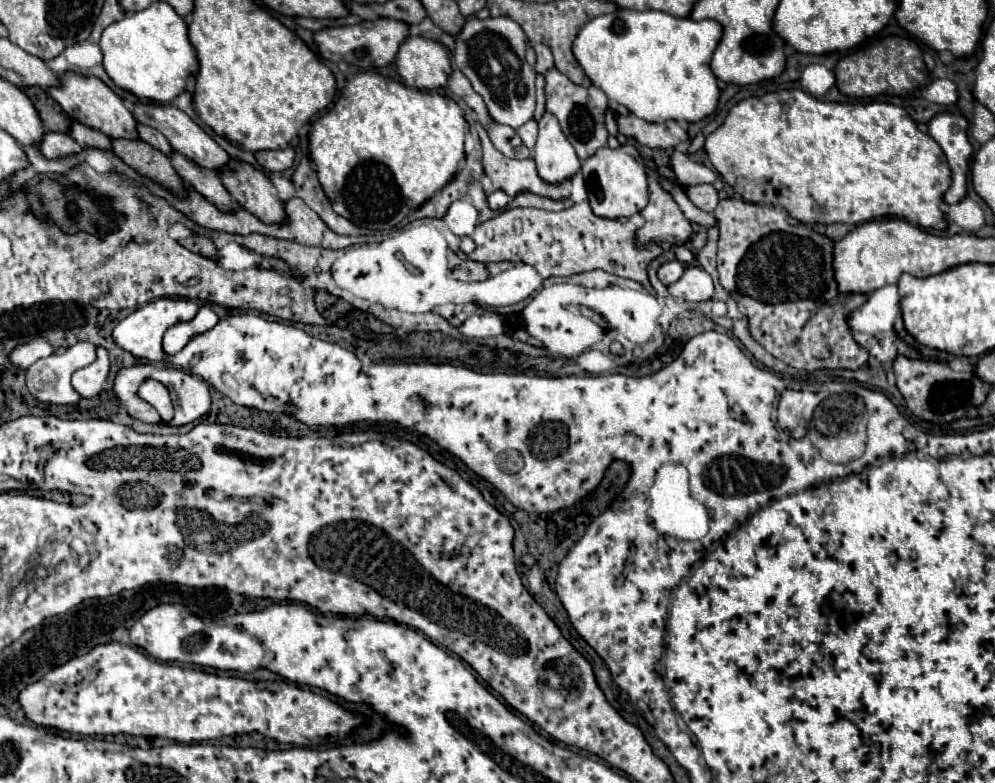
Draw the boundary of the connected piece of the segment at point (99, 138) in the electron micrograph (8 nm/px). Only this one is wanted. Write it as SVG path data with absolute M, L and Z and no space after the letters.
M71 121L69 137L73 137L81 147L97 147L97 149L111 149L109 137L97 129L81 125L79 121Z

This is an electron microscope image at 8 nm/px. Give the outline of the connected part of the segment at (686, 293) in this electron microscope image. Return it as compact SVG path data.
M685 265L681 279L667 285L667 291L685 301L707 301L713 297L713 281L699 265Z

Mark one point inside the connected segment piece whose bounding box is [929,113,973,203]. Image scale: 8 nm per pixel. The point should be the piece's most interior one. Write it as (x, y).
(949, 130)

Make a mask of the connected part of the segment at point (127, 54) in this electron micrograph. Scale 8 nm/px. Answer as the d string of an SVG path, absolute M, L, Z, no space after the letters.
M153 3L143 11L127 13L101 35L103 67L115 85L157 103L169 103L187 87L189 75L197 73L197 53L187 35L187 23L169 3Z

